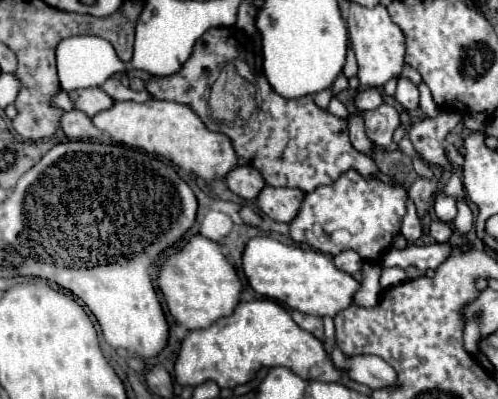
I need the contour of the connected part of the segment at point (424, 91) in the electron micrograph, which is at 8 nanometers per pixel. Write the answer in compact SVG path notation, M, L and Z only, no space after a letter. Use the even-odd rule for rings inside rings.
M421 84L421 86L419 86L419 92L421 92L419 108L423 110L423 114L425 114L425 116L429 116L429 118L437 116L437 114L439 114L439 106L435 106L433 96L431 96L431 92L429 92L429 88L427 88L425 84Z

